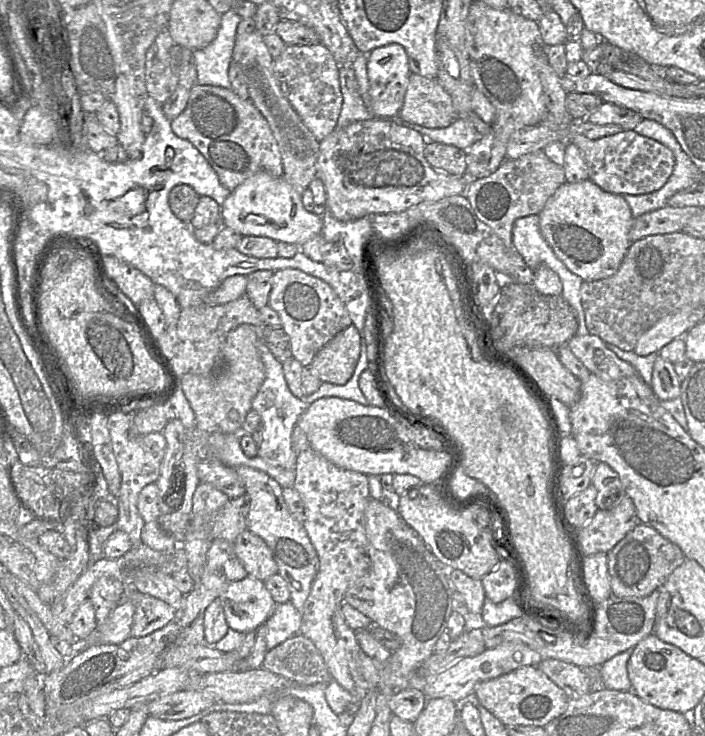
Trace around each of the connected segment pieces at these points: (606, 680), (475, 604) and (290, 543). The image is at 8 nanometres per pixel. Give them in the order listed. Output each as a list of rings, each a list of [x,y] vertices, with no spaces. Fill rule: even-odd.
[[[632,650],[619,653],[598,667],[598,677],[603,688],[622,692],[632,691],[627,673],[627,663]]]
[[[449,569],[449,578],[454,590],[463,597],[468,615],[478,619],[486,599],[481,580],[475,580],[457,569]]]
[[[248,466],[232,467],[242,479],[249,498],[247,530],[260,536],[267,544],[275,560],[278,573],[287,583],[291,602],[301,613],[310,594],[312,583],[318,571],[317,552],[303,523],[294,518],[284,502],[283,488],[266,473]]]

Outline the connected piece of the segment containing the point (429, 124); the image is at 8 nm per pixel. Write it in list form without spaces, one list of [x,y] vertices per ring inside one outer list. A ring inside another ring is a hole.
[[[411,73],[399,116],[427,128],[443,128],[453,123],[458,114],[437,78]]]

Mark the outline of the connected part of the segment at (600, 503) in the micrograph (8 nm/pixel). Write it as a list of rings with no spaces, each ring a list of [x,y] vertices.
[[[603,462],[596,463],[591,485],[597,490],[596,505],[599,510],[614,508],[626,495],[618,474]]]

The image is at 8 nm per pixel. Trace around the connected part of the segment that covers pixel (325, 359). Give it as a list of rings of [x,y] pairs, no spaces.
[[[351,324],[318,350],[307,367],[322,382],[343,385],[352,377],[360,353],[361,334]]]

